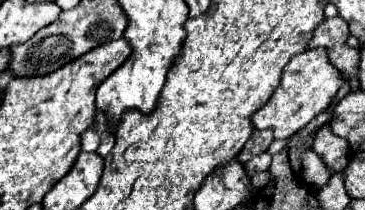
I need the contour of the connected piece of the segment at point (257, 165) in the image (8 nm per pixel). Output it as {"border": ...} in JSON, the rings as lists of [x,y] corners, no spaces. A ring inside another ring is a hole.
{"border":[[[265,151],[261,155],[257,155],[257,159],[251,159],[249,163],[245,163],[245,171],[249,177],[253,177],[255,173],[261,173],[261,171],[267,171],[269,169],[269,163],[271,163],[271,155]]]}

